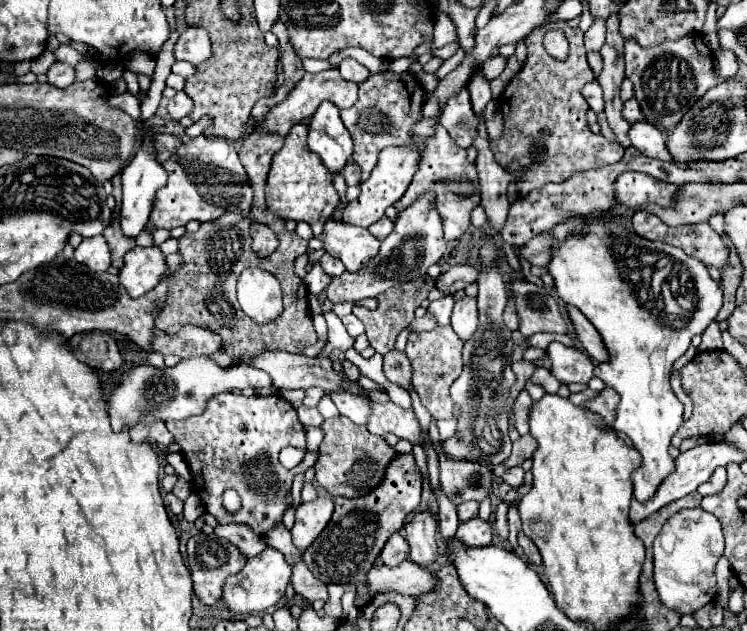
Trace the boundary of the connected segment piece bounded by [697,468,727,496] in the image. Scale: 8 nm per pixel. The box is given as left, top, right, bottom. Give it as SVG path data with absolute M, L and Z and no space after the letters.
M717 468L717 470L713 472L713 476L711 476L705 484L699 486L697 492L699 492L701 496L715 494L715 492L719 492L719 490L725 486L725 480L727 480L727 470L725 470L725 468Z

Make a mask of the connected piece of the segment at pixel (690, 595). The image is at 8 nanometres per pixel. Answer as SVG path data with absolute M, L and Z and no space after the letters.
M689 508L677 512L661 528L653 542L653 564L655 564L655 586L661 602L667 608L683 614L693 614L697 608L713 602L715 598L715 564L723 554L723 532L719 520L701 510Z

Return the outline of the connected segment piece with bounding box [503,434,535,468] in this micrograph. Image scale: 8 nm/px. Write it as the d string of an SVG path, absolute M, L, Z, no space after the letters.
M527 434L523 438L519 438L517 442L513 442L513 452L511 456L503 462L505 468L511 468L511 466L521 466L523 460L527 460L535 450L535 440Z

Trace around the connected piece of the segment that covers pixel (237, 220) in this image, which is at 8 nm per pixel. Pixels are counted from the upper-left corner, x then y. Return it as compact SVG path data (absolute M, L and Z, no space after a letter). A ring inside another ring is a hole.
M263 134L245 136L239 152L239 160L245 166L245 172L251 180L251 188L255 194L249 216L225 212L223 216L219 216L219 220L203 222L197 232L187 232L179 238L179 252L185 260L185 266L179 270L175 282L169 288L167 304L155 318L155 328L167 330L167 326L173 324L197 324L209 328L223 338L225 342L223 350L229 352L231 356L241 356L241 354L253 356L255 352L263 352L263 350L287 350L293 354L301 354L307 346L313 346L317 342L317 332L313 328L311 314L309 314L307 288L303 280L299 280L293 272L295 258L307 252L307 240L299 238L295 232L285 230L283 220L271 214L267 208L263 208L263 204L259 204L261 200L265 200L263 188L265 188L271 158L281 146L283 146L283 138L279 136L263 136ZM255 222L265 224L277 234L279 246L267 258L261 258L253 252L251 226ZM245 268L267 270L281 282L283 312L279 314L279 320L271 320L271 324L259 326L239 308L235 296L235 284Z

